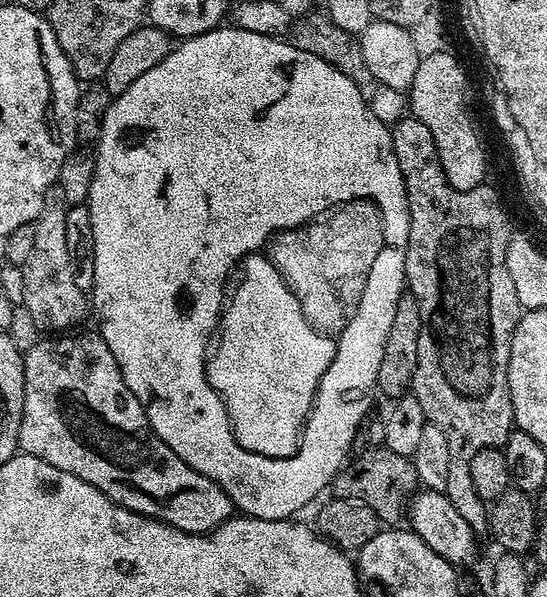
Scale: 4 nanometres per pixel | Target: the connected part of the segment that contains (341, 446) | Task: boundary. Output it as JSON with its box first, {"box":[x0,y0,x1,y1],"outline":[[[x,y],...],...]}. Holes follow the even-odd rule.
{"box":[89,24,409,519],"outline":[[[223,24],[204,34],[182,39],[172,49],[171,54],[165,56],[161,64],[157,64],[157,68],[149,68],[149,72],[145,72],[141,80],[125,88],[125,92],[114,95],[110,99],[111,107],[103,118],[103,131],[99,134],[99,150],[94,151],[95,175],[91,185],[89,209],[95,241],[93,310],[99,313],[98,333],[103,335],[105,344],[109,344],[109,352],[113,352],[117,368],[121,368],[121,376],[125,384],[129,384],[129,392],[133,392],[133,396],[137,396],[137,400],[145,408],[153,432],[161,436],[161,440],[165,440],[165,444],[169,444],[169,448],[173,448],[173,452],[177,452],[177,456],[181,456],[181,460],[185,460],[189,468],[201,472],[201,476],[218,484],[229,496],[232,507],[248,518],[290,519],[298,515],[295,514],[298,510],[305,509],[322,490],[326,491],[330,487],[331,479],[348,461],[352,453],[351,441],[354,440],[358,430],[360,433],[368,417],[366,414],[371,410],[371,401],[377,398],[381,356],[385,352],[385,336],[389,336],[389,328],[393,324],[393,312],[397,312],[397,300],[401,300],[401,296],[405,293],[407,281],[405,252],[409,244],[409,200],[401,168],[397,168],[391,131],[385,123],[377,120],[377,116],[373,116],[368,99],[365,94],[363,98],[363,94],[364,91],[337,68],[331,67],[324,59],[299,50],[290,41],[269,35],[257,35],[256,32],[241,30],[234,24]],[[356,200],[370,200],[379,207],[383,217],[383,247],[381,252],[377,252],[377,260],[373,260],[373,268],[369,268],[369,280],[365,280],[365,292],[361,296],[361,304],[357,304],[357,312],[337,336],[335,355],[319,381],[315,402],[311,406],[311,413],[307,416],[307,425],[303,428],[299,451],[287,458],[273,458],[269,454],[255,454],[251,450],[241,448],[231,430],[231,421],[226,408],[223,407],[223,399],[208,384],[205,369],[209,357],[209,343],[216,333],[225,309],[227,277],[230,276],[231,269],[233,274],[248,254],[262,251],[264,249],[262,246],[266,242],[268,245],[276,234],[305,226],[308,222],[326,214],[328,210]]]}

